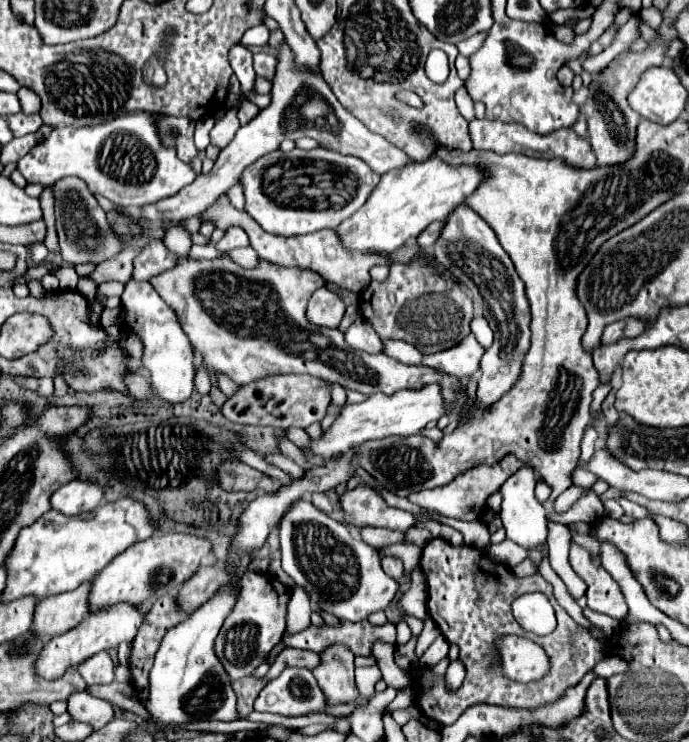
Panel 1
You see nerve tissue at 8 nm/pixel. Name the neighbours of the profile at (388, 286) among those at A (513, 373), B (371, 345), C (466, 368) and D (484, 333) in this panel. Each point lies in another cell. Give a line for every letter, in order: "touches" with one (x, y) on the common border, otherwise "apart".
A: touches (461, 286)
B: touches (372, 325)
C: touches (449, 347)
D: touches (470, 323)

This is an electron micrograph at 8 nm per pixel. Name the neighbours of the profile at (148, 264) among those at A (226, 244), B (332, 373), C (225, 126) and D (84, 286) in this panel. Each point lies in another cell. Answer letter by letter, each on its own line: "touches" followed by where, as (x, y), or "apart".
A: apart
B: touches (164, 270)
C: apart
D: apart

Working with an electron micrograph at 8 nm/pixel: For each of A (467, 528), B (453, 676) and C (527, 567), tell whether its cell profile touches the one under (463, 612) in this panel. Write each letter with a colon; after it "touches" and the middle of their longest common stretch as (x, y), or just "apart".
A: touches (475, 547)
B: touches (462, 680)
C: touches (524, 576)

